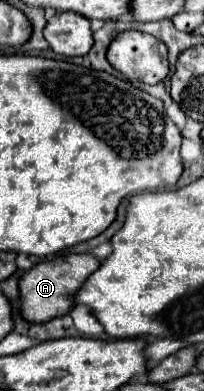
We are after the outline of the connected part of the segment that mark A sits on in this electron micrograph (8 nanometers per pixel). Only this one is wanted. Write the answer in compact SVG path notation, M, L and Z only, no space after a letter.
M66 255L52 261L42 261L34 265L30 271L26 271L20 277L20 315L28 323L46 323L54 317L66 315L74 307L74 295L76 289L86 281L88 275L92 275L98 269L100 261L92 255Z

